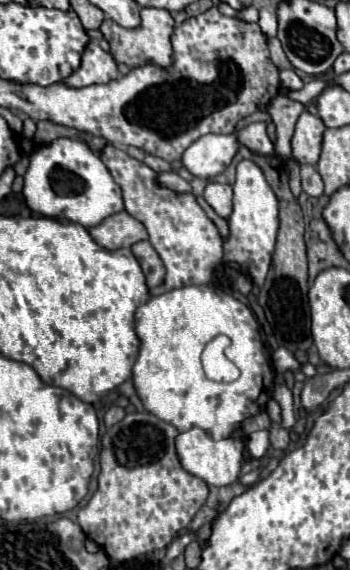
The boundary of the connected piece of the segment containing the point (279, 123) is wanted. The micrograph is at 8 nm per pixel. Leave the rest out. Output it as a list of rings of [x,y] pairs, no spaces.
[[[277,95],[269,101],[269,115],[277,127],[277,139],[275,139],[275,153],[283,159],[291,159],[291,137],[295,123],[299,115],[303,113],[305,105],[299,101],[293,101],[289,97]]]

